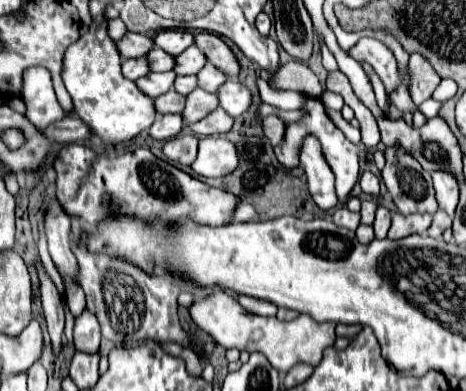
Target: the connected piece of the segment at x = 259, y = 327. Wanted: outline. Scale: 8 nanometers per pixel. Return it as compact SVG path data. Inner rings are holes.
M215 292L209 298L195 300L189 308L189 316L197 328L207 332L223 348L237 348L247 352L263 352L277 372L287 374L297 364L317 366L321 354L327 346L335 342L335 324L333 322L315 322L311 316L303 314L291 322L281 322L277 318L261 318L245 312L241 304L225 292Z

